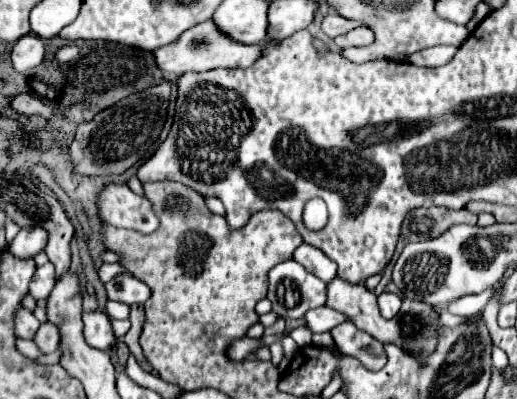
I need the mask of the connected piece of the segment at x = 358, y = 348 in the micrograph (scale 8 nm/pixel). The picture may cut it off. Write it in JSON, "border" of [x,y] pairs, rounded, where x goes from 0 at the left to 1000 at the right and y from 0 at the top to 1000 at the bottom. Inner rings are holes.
{"border":[[[663,807],[640,827],[640,842],[652,862],[652,872],[667,892],[694,897],[694,907],[714,927],[737,927],[749,912],[749,892],[741,877],[741,862],[729,857],[710,832],[698,832],[687,822],[683,807]]]}

